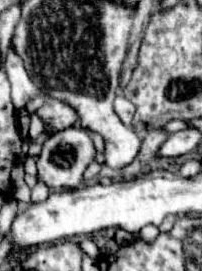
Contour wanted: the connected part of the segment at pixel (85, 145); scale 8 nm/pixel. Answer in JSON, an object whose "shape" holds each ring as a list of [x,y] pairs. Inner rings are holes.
{"shape":[[[82,127],[62,129],[62,131],[54,133],[42,145],[42,153],[36,159],[38,179],[42,183],[46,183],[50,189],[62,189],[62,187],[74,189],[82,183],[82,173],[94,161],[94,157],[96,157],[96,149],[94,149],[94,143],[92,143],[90,135],[86,133],[86,129],[82,129]]]}

